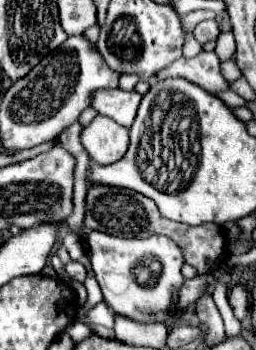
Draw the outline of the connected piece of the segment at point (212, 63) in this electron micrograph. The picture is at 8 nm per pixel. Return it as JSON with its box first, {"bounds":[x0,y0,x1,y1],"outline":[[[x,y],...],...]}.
{"bounds":[159,52,229,94],"outline":[[[201,52],[195,58],[179,58],[169,68],[163,68],[159,72],[159,80],[163,78],[187,78],[193,84],[205,88],[211,94],[219,94],[223,90],[229,90],[229,82],[223,78],[219,70],[219,58],[215,52]]]}

